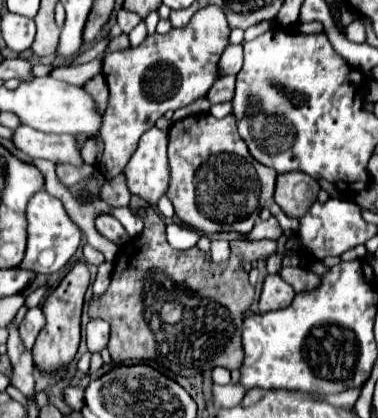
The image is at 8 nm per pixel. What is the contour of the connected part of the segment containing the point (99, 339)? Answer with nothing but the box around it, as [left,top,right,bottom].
[86,319,110,353]

